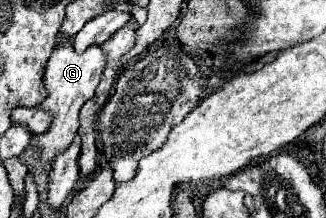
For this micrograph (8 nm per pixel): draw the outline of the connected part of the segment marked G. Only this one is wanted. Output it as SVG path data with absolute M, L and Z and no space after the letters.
M67 38L67 42L61 42L53 50L45 70L47 98L41 102L41 106L49 112L55 112L55 120L45 134L37 136L37 144L41 148L43 162L47 168L51 168L53 158L71 144L73 134L79 128L79 110L95 94L95 88L103 76L105 64L107 64L107 54L101 50L101 46L91 46L85 52L77 52L73 48L73 38Z

